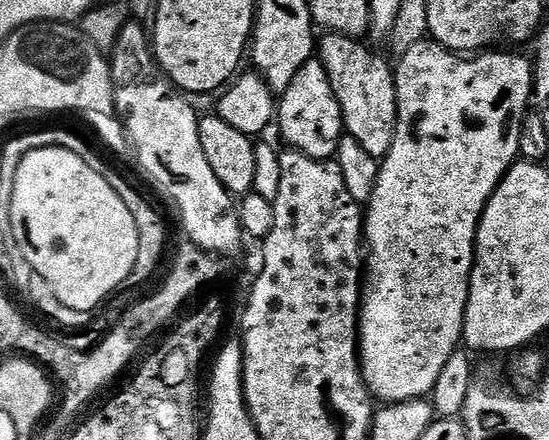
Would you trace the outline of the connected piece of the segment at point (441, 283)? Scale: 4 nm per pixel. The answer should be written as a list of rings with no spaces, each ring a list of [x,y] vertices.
[[[422,41],[408,52],[398,56],[394,64],[395,88],[397,89],[397,125],[393,145],[381,160],[377,189],[365,205],[363,238],[365,240],[365,274],[361,279],[361,306],[359,308],[359,369],[367,389],[376,400],[384,404],[404,403],[410,399],[430,396],[437,377],[449,361],[451,354],[460,346],[463,337],[463,322],[471,284],[471,266],[475,264],[475,234],[479,219],[491,200],[491,194],[505,177],[505,173],[520,158],[519,138],[523,132],[523,120],[533,103],[533,63],[523,55],[510,55],[507,49],[487,49],[474,57],[450,51],[434,41]]]

